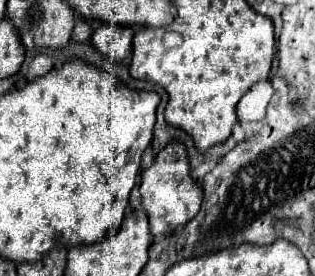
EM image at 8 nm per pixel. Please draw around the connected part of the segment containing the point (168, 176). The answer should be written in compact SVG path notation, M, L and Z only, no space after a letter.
M170 142L154 160L154 164L142 174L140 182L142 206L150 220L152 234L168 234L178 226L186 226L200 210L202 188L190 176L186 148L180 142Z

